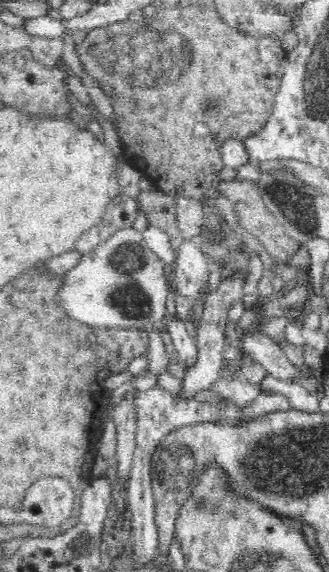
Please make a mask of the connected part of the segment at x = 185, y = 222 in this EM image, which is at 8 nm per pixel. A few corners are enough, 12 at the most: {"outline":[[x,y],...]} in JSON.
{"outline":[[176,198],[183,240],[197,240],[203,228],[203,205]]}

